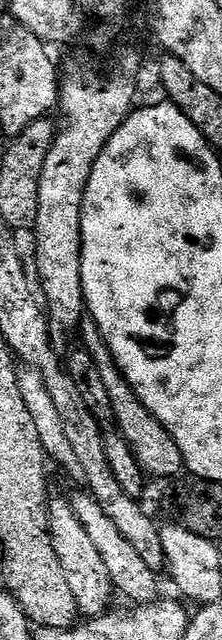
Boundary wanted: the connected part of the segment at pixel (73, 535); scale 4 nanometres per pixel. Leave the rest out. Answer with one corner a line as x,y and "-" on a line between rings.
49,497
48,500
48,531
50,532
50,544
54,544
54,553
58,555
58,561
62,572
66,576
69,587
74,591
74,600
78,604
81,615
85,619
103,618
109,613
108,606
114,599
110,571
102,561
102,555
98,548
90,540
82,520
74,516
74,508
67,497

